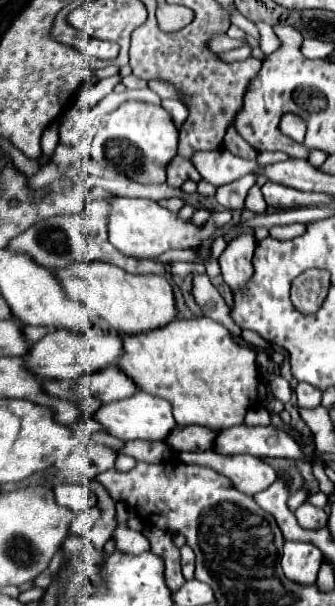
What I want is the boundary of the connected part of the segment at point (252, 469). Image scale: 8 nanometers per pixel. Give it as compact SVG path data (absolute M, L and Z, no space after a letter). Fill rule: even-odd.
M212 450L205 453L183 452L179 453L179 460L185 464L215 468L219 474L227 476L239 492L247 496L255 496L267 490L277 478L271 464L250 454L222 455Z

